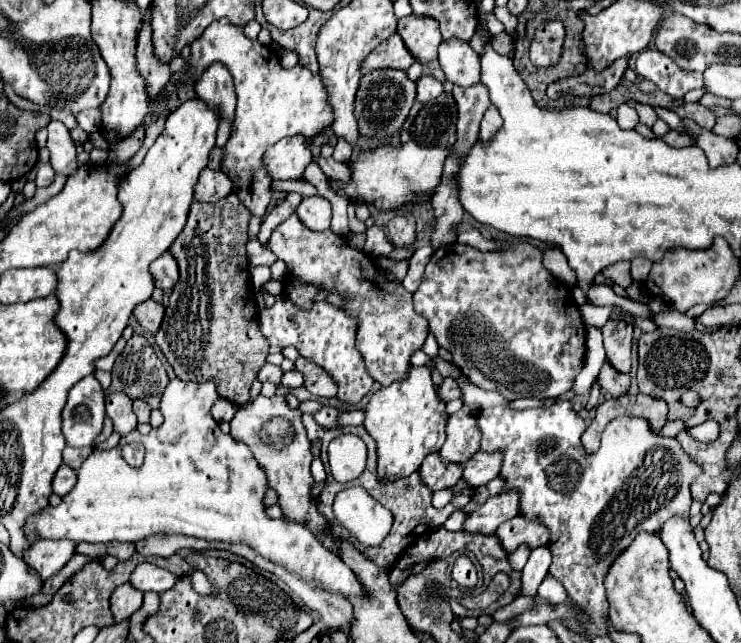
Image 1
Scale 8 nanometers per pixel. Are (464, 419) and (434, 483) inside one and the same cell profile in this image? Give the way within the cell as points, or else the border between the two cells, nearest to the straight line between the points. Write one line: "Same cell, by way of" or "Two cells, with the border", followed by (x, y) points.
Two cells, with the border (439, 451), (444, 461), (449, 461), (453, 464), (464, 464)

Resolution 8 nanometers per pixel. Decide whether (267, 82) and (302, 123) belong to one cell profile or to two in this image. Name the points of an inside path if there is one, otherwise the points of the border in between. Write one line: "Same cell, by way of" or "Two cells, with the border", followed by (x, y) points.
Same cell, by way of (295, 94)

